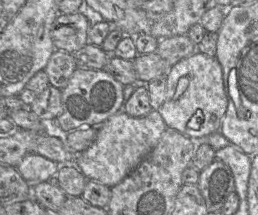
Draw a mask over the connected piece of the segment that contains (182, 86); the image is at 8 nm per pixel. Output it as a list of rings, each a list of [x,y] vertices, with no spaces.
[[[195,52],[170,67],[167,73],[166,99],[157,110],[168,128],[191,139],[201,139],[219,132],[227,107],[228,97],[220,62],[216,56]]]

